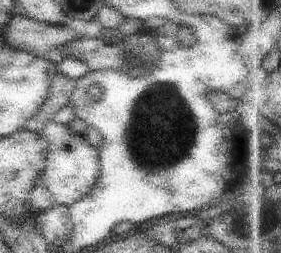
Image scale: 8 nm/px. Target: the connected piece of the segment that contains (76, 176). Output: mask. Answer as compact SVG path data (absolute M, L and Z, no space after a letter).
M49 120L40 131L48 143L48 156L42 171L43 179L57 204L67 207L92 193L101 175L100 153L81 134L73 133L65 122Z

